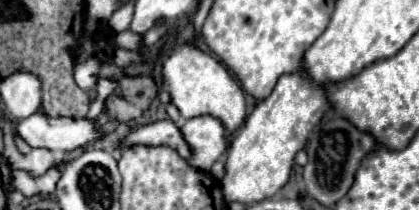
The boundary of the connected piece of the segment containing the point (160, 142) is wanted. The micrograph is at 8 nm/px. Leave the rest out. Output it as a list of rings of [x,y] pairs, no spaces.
[[[171,120],[139,126],[119,140],[119,148],[131,148],[131,146],[169,146],[177,150],[183,158],[189,158],[191,154],[189,146],[183,140],[181,130]]]

